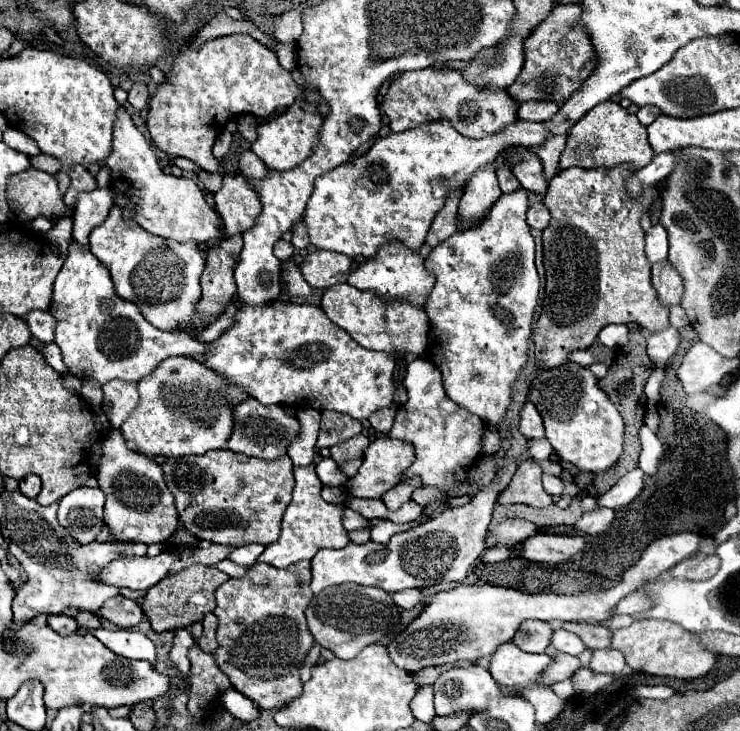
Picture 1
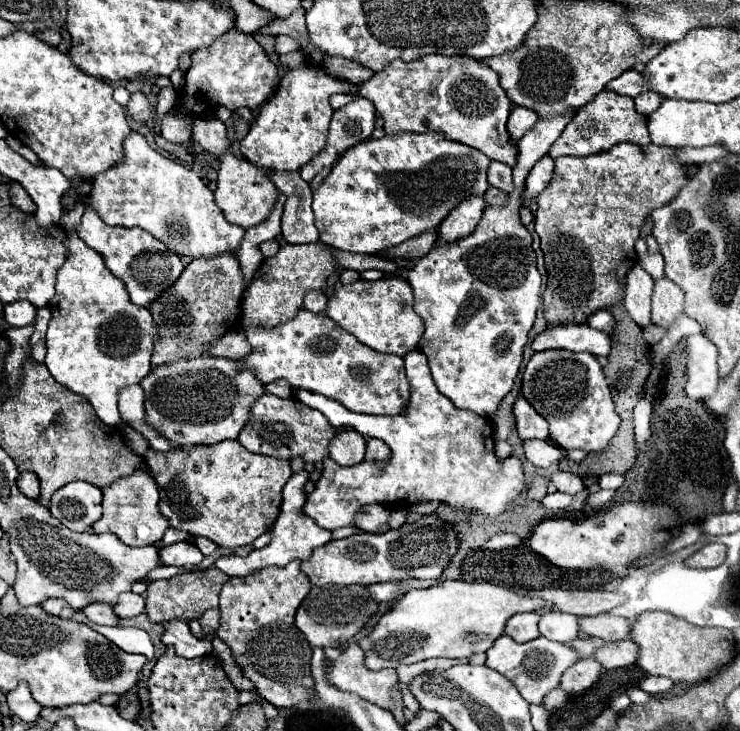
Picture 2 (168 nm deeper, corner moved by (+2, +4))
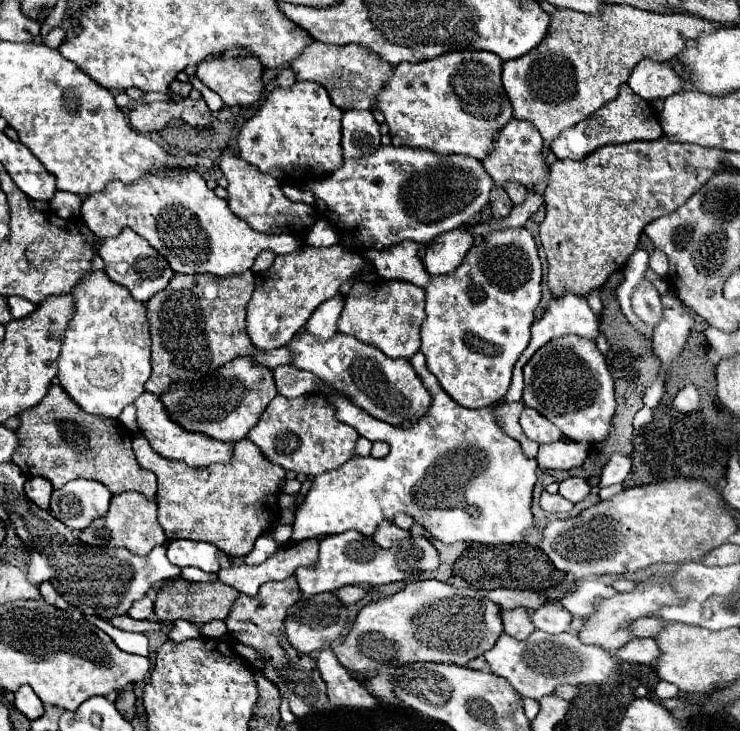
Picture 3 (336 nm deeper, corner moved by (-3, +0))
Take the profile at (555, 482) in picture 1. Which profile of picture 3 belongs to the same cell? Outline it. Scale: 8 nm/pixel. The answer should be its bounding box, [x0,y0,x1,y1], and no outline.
[558,477,590,503]

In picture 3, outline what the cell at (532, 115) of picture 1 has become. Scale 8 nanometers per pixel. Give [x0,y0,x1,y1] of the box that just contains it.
[482,119,548,189]

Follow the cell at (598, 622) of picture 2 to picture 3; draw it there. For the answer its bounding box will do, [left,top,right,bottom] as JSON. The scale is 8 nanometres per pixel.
[628,617,664,637]

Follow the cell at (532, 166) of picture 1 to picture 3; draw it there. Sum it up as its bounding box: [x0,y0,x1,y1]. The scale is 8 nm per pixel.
[376,51,514,159]

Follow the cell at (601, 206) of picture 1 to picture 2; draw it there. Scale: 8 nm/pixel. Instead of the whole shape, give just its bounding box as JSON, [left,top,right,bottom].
[535,143,689,325]

